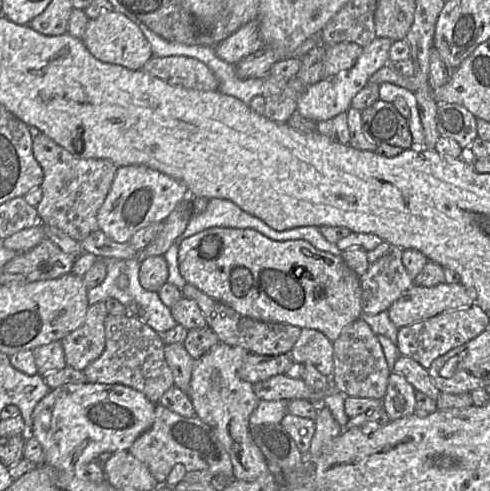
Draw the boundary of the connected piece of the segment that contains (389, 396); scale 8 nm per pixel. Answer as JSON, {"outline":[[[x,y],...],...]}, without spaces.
{"outline":[[[393,371],[390,373],[382,406],[391,421],[411,416],[416,412],[415,394],[415,388],[402,374]]]}

